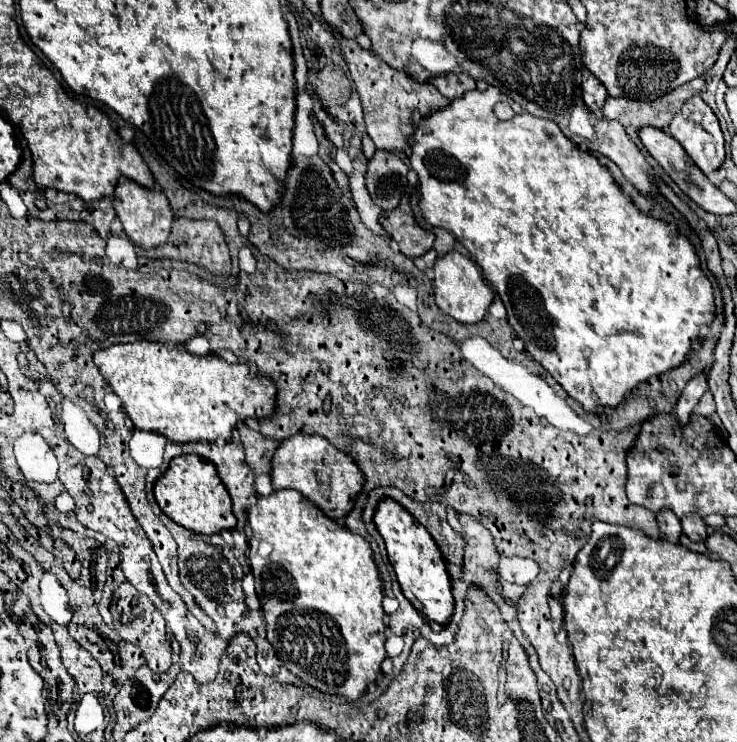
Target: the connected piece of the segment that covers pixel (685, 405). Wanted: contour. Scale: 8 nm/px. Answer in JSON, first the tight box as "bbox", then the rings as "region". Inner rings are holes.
{"bbox":[676,373,708,427],"region":[[[700,373],[698,377],[694,377],[682,391],[678,405],[676,405],[676,419],[680,423],[680,427],[684,427],[692,415],[692,409],[696,407],[696,403],[700,401],[700,397],[704,395],[704,391],[708,389],[708,381],[706,375]]]}

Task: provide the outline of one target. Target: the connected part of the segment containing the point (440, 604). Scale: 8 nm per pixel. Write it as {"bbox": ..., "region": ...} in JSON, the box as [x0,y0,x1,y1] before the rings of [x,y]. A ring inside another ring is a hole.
{"bbox":[374,499,454,625],"region":[[[394,499],[380,501],[376,515],[374,515],[374,523],[386,541],[388,559],[394,567],[396,579],[398,579],[406,599],[410,599],[410,603],[420,613],[424,613],[426,619],[446,625],[454,611],[452,581],[450,581],[450,573],[446,569],[444,557],[442,557],[436,541],[432,539],[432,535],[408,511],[404,511],[404,507],[400,507],[400,503],[396,503]]]}

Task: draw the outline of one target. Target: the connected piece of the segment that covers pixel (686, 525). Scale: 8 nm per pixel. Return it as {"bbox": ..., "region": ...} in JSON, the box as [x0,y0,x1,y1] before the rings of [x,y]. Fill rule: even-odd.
{"bbox":[680,513,708,541],"region":[[[696,513],[684,515],[680,521],[682,521],[682,531],[690,537],[690,541],[706,541],[708,525],[704,523],[704,519],[700,515],[696,515]]]}

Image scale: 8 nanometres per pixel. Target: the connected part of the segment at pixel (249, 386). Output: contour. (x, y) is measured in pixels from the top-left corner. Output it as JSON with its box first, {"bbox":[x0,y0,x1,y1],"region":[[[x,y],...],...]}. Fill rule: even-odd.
{"bbox":[94,339,276,443],"region":[[[142,339],[126,345],[112,345],[108,349],[100,349],[96,351],[94,359],[114,393],[122,399],[122,405],[134,421],[134,427],[142,431],[162,433],[174,443],[216,441],[218,437],[230,439],[232,431],[246,419],[270,417],[276,411],[276,383],[270,377],[262,373],[252,375],[246,363],[226,363],[214,353],[210,353],[208,357],[198,357],[178,345],[164,345]]]}

